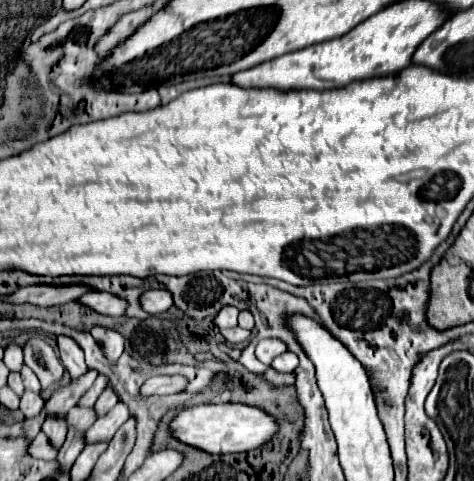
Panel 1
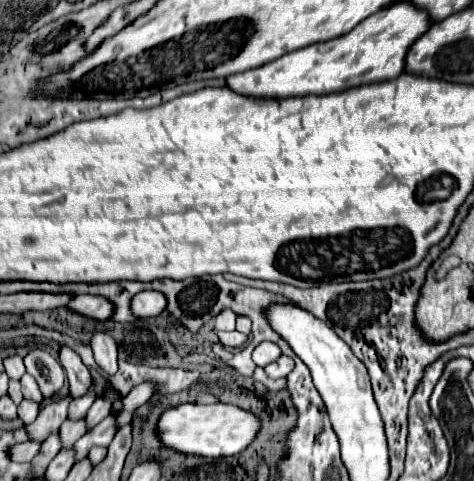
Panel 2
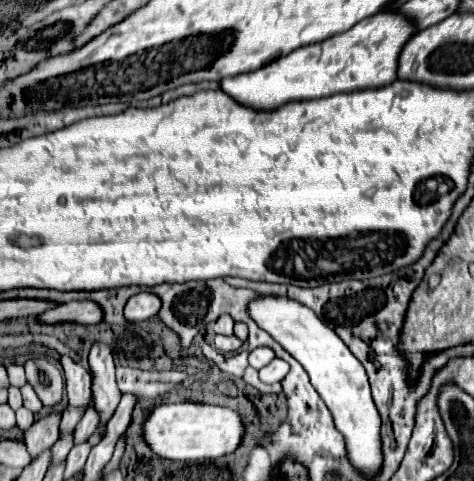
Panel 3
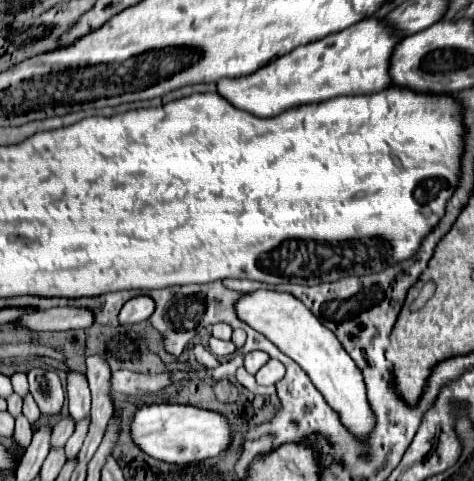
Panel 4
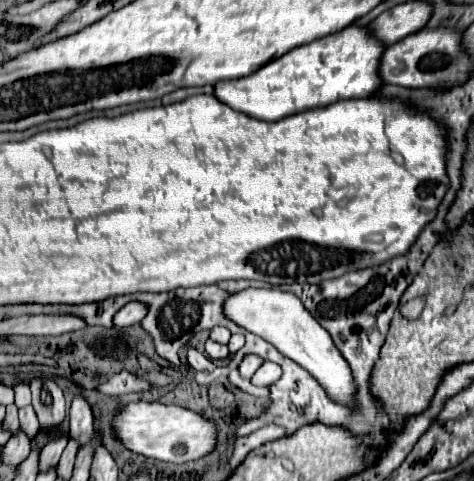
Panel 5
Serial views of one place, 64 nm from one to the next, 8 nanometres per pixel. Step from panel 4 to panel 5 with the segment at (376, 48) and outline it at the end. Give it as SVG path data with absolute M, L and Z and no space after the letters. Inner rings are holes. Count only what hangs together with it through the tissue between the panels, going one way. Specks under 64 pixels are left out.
M348 26L342 32L286 52L250 76L218 82L214 86L214 96L234 110L240 110L258 120L274 122L308 108L328 106L336 100L372 96L382 86L382 54L384 48L380 48L380 44L376 44L376 40L364 32L364 26Z

